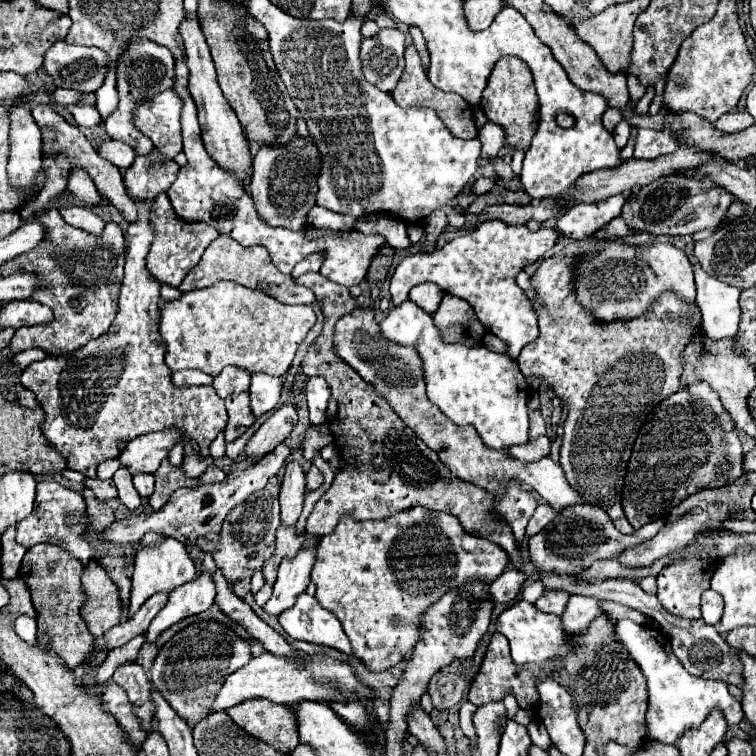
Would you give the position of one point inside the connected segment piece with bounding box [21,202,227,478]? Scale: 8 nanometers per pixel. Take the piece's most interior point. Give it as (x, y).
(97, 399)

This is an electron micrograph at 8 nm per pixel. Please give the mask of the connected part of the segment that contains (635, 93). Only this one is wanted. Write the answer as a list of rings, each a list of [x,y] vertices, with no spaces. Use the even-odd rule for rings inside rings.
[[[633,75],[627,76],[627,87],[629,90],[629,95],[631,100],[635,101],[640,100],[646,92],[644,86]]]

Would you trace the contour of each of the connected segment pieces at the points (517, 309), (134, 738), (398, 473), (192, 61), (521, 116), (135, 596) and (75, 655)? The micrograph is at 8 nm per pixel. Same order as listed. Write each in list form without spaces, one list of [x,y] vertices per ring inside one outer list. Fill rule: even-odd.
[[[503,222],[481,224],[477,230],[453,238],[433,254],[413,254],[403,258],[391,276],[391,300],[399,306],[407,300],[413,286],[433,282],[443,292],[467,300],[475,308],[483,326],[507,342],[507,356],[517,360],[521,348],[537,340],[539,326],[537,312],[517,286],[515,278],[529,264],[543,258],[545,252],[557,244],[557,240],[559,232],[551,228],[539,228],[533,232],[527,226],[507,226]]]
[[[109,680],[103,686],[103,710],[111,712],[117,718],[119,726],[123,726],[131,744],[135,744],[137,748],[143,744],[147,734],[143,732],[139,720],[131,712],[131,702],[127,698],[127,692],[121,686],[117,686],[113,680]]]
[[[307,272],[295,278],[295,282],[315,292],[315,300],[325,316],[323,332],[309,346],[301,360],[301,368],[307,376],[325,378],[331,388],[327,426],[335,448],[343,456],[343,468],[335,474],[333,486],[315,504],[307,518],[307,532],[315,536],[331,534],[345,514],[353,516],[355,520],[375,520],[387,518],[399,510],[423,506],[427,510],[453,514],[469,534],[499,544],[509,554],[513,566],[521,568],[521,546],[515,542],[511,526],[497,514],[493,496],[479,486],[467,484],[453,476],[437,454],[403,424],[387,400],[371,390],[371,386],[333,352],[333,326],[341,316],[353,312],[355,308],[355,298],[349,294],[349,290],[327,280],[321,272]]]
[[[183,18],[181,26],[179,26],[183,44],[185,44],[185,56],[187,56],[187,66],[189,66],[189,92],[195,100],[197,106],[197,114],[199,114],[199,124],[201,124],[201,136],[203,136],[203,146],[207,150],[207,154],[229,174],[239,176],[239,180],[243,184],[249,184],[251,174],[253,174],[253,158],[251,158],[251,150],[249,150],[249,142],[243,134],[243,128],[235,116],[235,112],[231,112],[231,106],[227,104],[219,84],[217,84],[217,76],[215,76],[215,66],[211,60],[211,52],[209,46],[205,42],[199,18]]]
[[[505,56],[495,64],[489,84],[481,98],[481,108],[483,108],[485,116],[489,118],[489,122],[499,124],[505,130],[505,146],[527,152],[531,138],[535,134],[535,126],[537,126],[539,100],[537,100],[537,92],[533,88],[531,70],[527,68],[527,64],[521,58]]]
[[[165,538],[159,548],[139,548],[135,556],[135,572],[133,572],[133,588],[131,588],[131,606],[129,614],[133,616],[153,592],[171,592],[191,580],[197,578],[195,562],[187,556],[187,546],[179,544],[175,538]]]
[[[37,544],[27,550],[21,562],[19,578],[25,578],[33,606],[37,610],[37,626],[39,626],[39,642],[43,648],[55,650],[71,670],[75,670],[91,652],[91,644],[95,638],[87,632],[79,608],[85,600],[81,590],[81,572],[83,564],[55,544]]]

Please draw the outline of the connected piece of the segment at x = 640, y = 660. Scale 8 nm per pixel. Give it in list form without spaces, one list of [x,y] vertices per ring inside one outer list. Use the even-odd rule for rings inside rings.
[[[621,620],[615,626],[615,636],[625,646],[625,650],[633,656],[633,660],[643,670],[643,676],[647,678],[647,690],[649,690],[647,730],[649,730],[649,740],[675,745],[679,736],[683,736],[683,732],[687,728],[699,726],[713,708],[723,710],[729,724],[739,724],[743,720],[741,704],[729,694],[725,682],[703,680],[703,678],[691,676],[683,668],[679,658],[673,654],[671,640],[667,640],[667,634],[663,634],[657,628],[651,628],[651,626],[635,624],[633,620]]]

